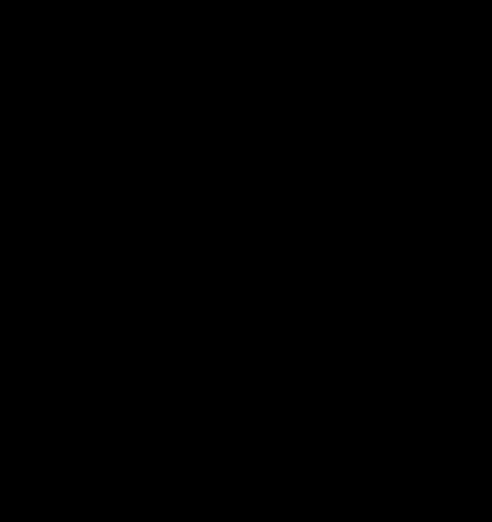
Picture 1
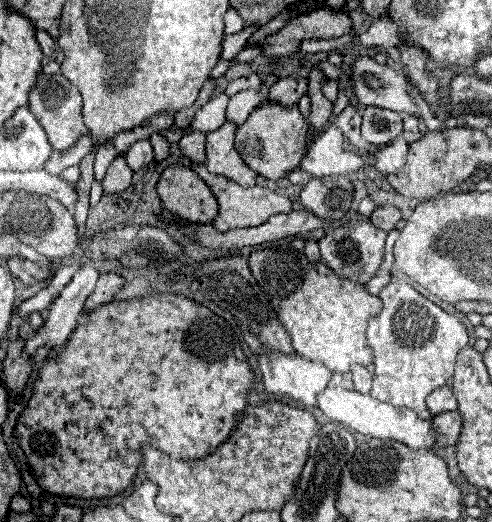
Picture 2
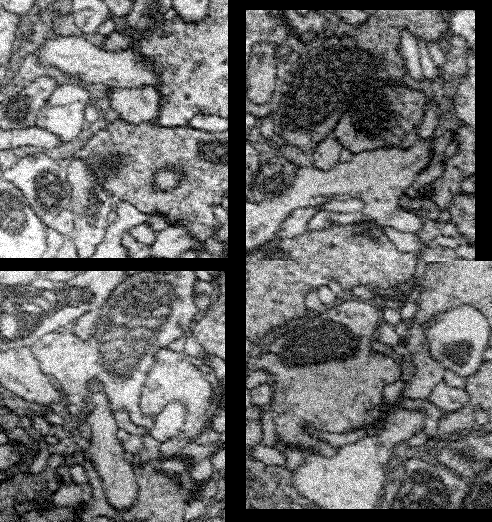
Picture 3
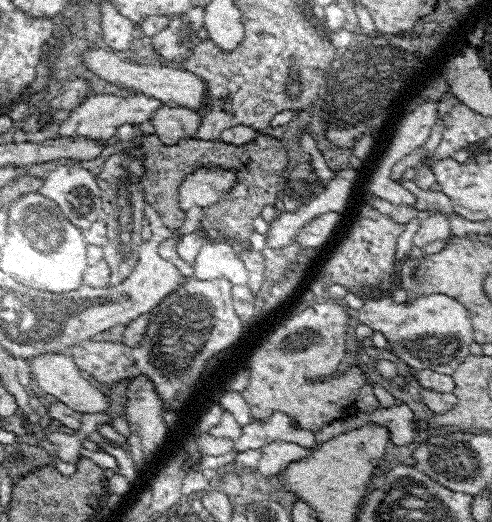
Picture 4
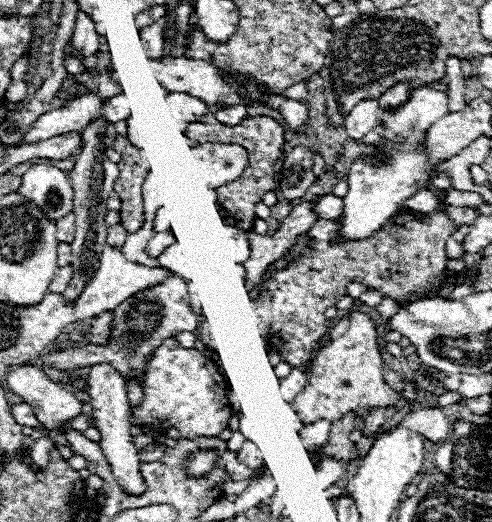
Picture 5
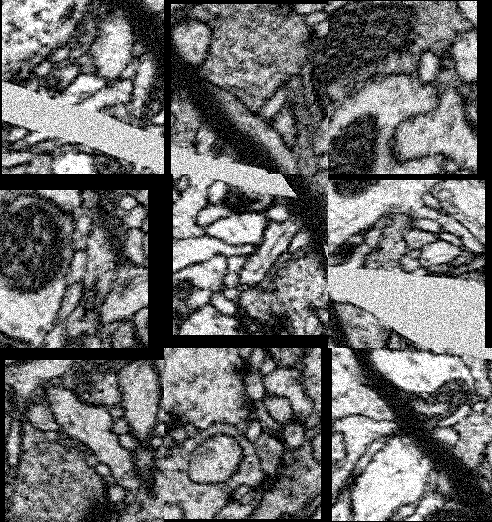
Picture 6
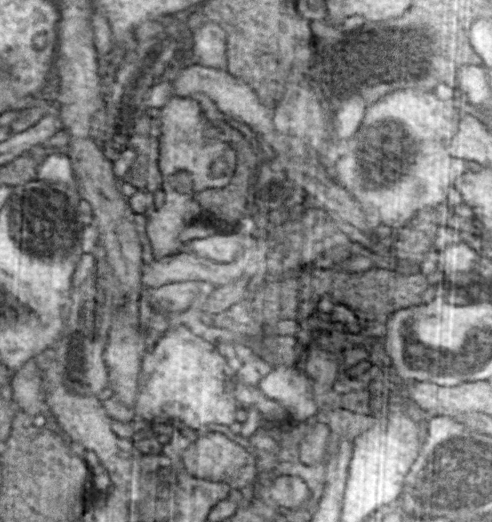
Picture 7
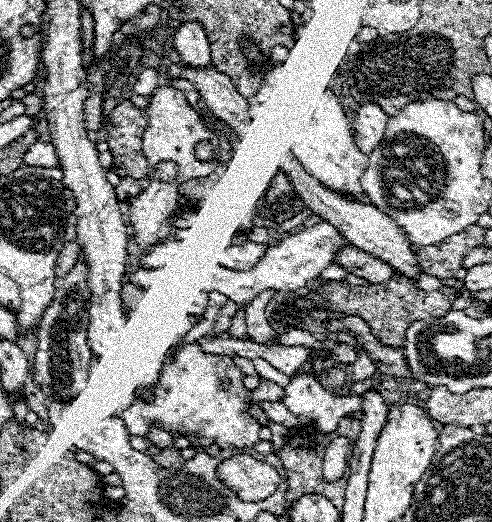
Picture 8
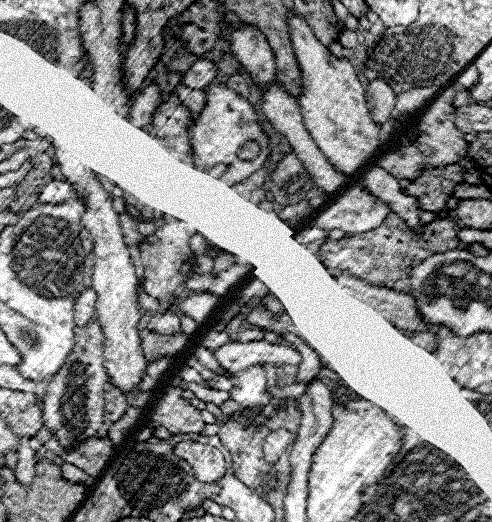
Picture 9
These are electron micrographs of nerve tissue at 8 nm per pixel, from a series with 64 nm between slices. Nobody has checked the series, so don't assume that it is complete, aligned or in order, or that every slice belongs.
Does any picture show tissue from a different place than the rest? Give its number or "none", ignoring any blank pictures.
2

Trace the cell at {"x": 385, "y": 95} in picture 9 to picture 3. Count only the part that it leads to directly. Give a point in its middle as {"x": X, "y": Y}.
{"x": 327, "y": 153}

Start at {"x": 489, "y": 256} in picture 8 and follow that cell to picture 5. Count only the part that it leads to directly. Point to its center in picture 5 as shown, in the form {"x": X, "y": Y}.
{"x": 461, "y": 216}

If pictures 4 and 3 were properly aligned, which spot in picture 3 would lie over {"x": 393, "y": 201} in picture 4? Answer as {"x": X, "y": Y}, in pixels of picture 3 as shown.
{"x": 400, "y": 229}

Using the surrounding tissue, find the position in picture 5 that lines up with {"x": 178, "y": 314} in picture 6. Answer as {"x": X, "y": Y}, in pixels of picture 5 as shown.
{"x": 138, "y": 342}

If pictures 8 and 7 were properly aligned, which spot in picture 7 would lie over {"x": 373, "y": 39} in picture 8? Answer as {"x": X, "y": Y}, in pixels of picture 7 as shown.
{"x": 358, "y": 29}

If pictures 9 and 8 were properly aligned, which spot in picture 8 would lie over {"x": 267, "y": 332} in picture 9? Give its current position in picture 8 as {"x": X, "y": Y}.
{"x": 313, "y": 334}

